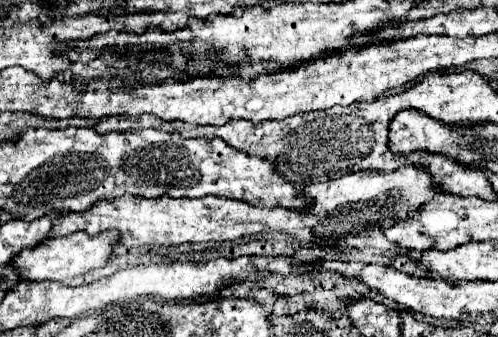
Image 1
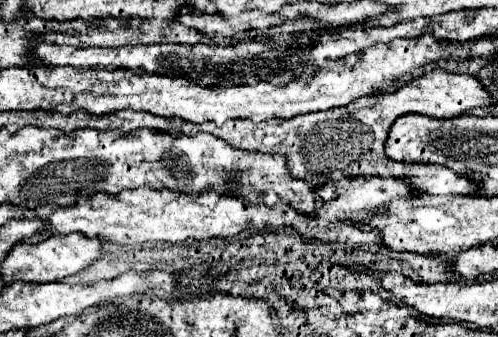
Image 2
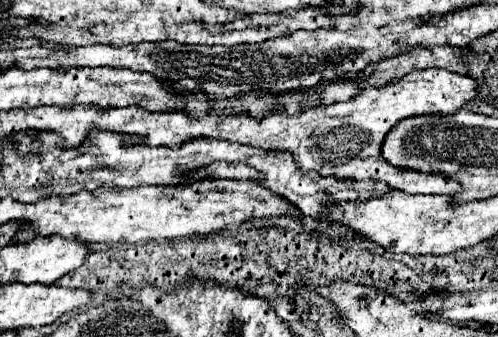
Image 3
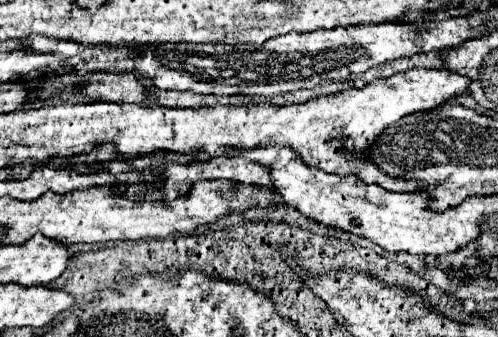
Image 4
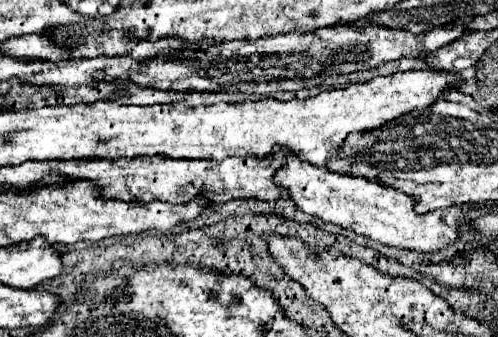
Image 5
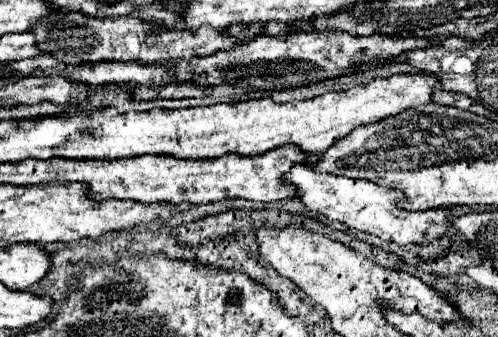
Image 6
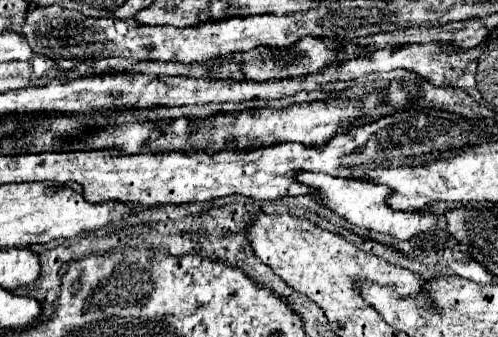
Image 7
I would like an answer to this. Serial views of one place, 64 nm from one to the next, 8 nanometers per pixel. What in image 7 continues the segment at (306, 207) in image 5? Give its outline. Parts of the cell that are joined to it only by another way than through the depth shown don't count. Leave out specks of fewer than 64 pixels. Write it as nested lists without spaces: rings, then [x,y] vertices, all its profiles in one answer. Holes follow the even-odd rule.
[[[296,172],[296,180],[300,184],[306,184],[314,190],[312,200],[318,204],[326,206],[332,210],[336,216],[344,218],[346,222],[358,226],[358,228],[368,228],[380,234],[390,234],[398,240],[410,240],[416,236],[424,236],[432,232],[438,224],[438,218],[430,212],[400,212],[392,210],[388,206],[388,198],[392,196],[392,190],[386,188],[384,184],[374,184],[366,180],[348,180],[348,178],[334,178],[328,174],[316,174],[316,172]]]

